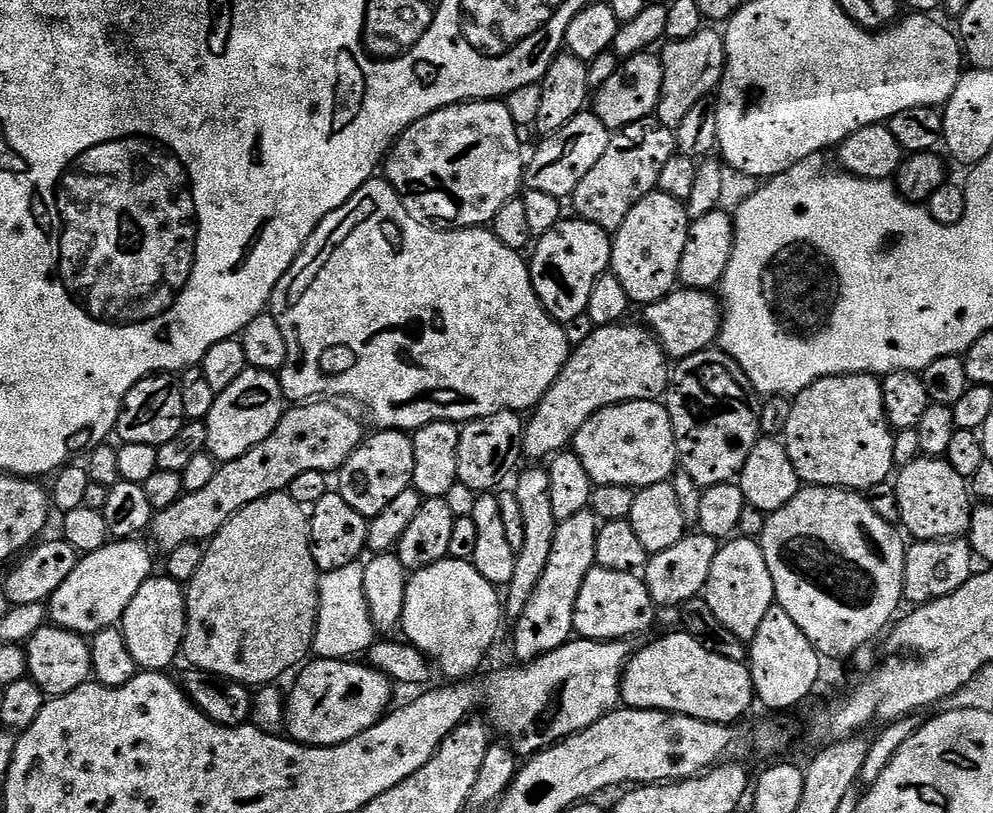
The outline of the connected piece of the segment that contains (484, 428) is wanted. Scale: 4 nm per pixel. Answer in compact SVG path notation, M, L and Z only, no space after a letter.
M499 412L486 418L467 421L460 428L457 481L470 486L470 490L477 494L488 494L499 489L499 484L517 471L516 463L522 460L524 425L525 421L515 412Z

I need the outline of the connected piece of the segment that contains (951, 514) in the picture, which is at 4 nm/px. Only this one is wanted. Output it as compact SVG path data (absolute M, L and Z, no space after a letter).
M921 455L909 464L903 465L899 472L894 480L898 510L900 511L899 523L902 528L904 526L903 531L909 537L912 535L911 539L913 541L954 540L967 533L974 507L974 500L969 491L969 481L962 474L958 474L958 470L954 470L954 466L950 466L947 459Z

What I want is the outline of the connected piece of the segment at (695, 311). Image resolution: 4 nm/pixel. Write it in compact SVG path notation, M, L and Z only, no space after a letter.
M677 287L668 296L654 301L643 309L644 320L649 332L664 348L669 361L679 362L690 358L690 354L705 352L720 339L722 304L711 291L702 288Z

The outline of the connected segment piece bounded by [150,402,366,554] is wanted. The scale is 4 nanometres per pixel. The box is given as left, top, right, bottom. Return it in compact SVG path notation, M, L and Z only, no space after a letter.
M308 402L303 406L292 406L285 411L278 426L258 446L251 448L242 458L223 461L217 467L214 478L202 490L190 492L180 497L174 506L155 513L150 525L150 536L156 539L155 547L161 548L164 554L178 550L178 546L193 542L207 542L218 534L218 530L238 510L242 510L250 502L258 502L258 498L269 496L275 492L287 489L298 474L306 474L306 470L318 470L325 474L335 473L350 458L352 451L365 439L366 432L360 429L360 424L348 412L343 412L336 402Z

